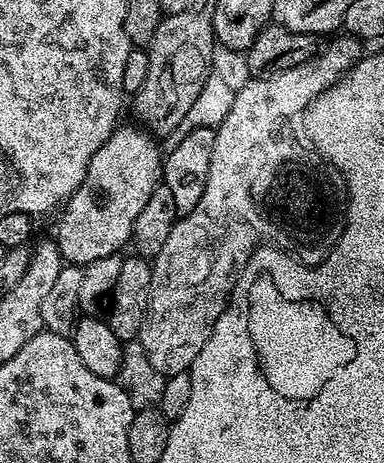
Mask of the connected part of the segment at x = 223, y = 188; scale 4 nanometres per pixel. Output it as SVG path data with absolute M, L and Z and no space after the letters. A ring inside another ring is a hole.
M339 34L331 39L335 38L324 48L322 45L315 56L309 58L309 62L301 62L301 66L248 80L244 88L236 91L233 106L229 106L229 114L225 114L225 118L215 128L213 158L209 161L209 178L205 178L205 194L201 194L197 206L193 206L191 212L182 213L169 230L165 246L161 246L153 258L151 286L145 293L143 321L137 339L141 346L145 346L149 362L153 362L154 368L161 370L163 376L188 371L197 354L201 354L205 342L209 342L217 318L221 318L227 307L227 297L231 295L240 270L246 266L247 259L257 247L255 204L251 204L251 196L247 196L247 180L239 176L239 172L243 172L243 164L247 164L247 156L251 156L251 148L255 148L255 144L259 144L259 140L263 140L263 136L267 136L267 132L271 132L271 128L275 128L283 116L302 117L308 106L325 90L332 88L364 55L364 45L355 37Z

